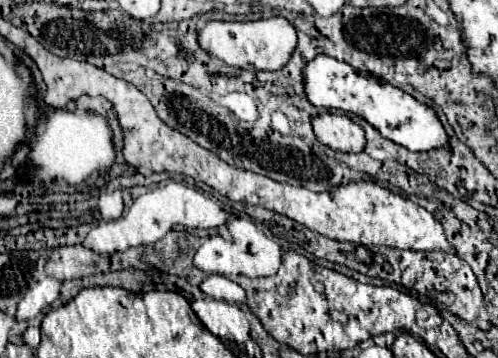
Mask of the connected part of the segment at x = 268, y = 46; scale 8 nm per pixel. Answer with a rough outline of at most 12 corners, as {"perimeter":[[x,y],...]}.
{"perimeter":[[284,17],[208,21],[198,43],[248,71],[280,71],[296,49]]}

